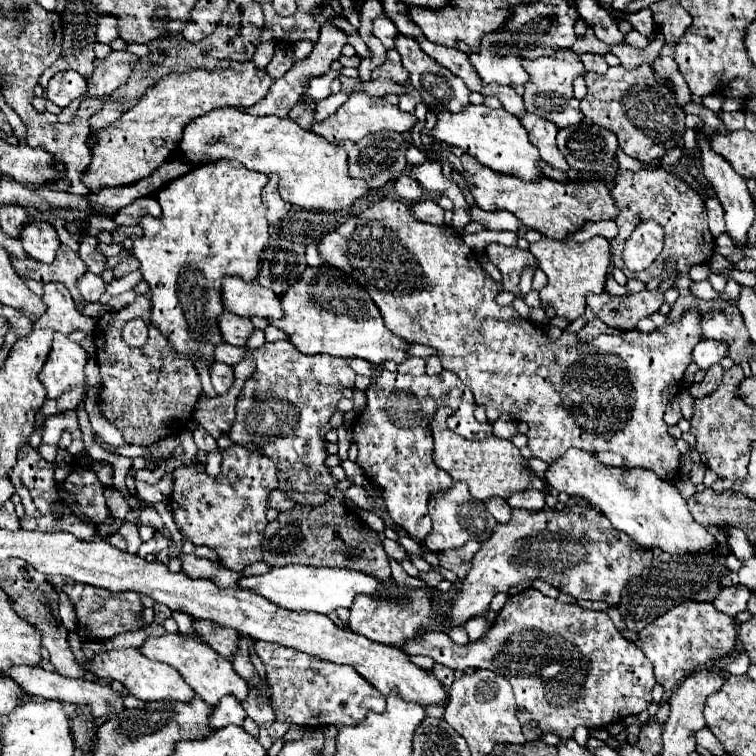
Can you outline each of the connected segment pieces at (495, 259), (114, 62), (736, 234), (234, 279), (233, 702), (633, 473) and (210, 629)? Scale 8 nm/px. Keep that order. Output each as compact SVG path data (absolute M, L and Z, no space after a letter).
M488 244L486 256L502 272L502 288L506 292L512 292L514 296L518 296L520 294L520 288L518 288L520 272L524 266L536 266L534 256L526 250L510 248L510 246L502 246L502 244Z
M113 51L108 58L96 60L94 72L88 78L88 94L86 96L104 96L112 94L120 86L124 86L134 70L138 56L127 51Z
M700 132L698 134L698 146L700 146L700 166L704 172L704 178L708 180L708 184L714 188L718 200L724 206L724 220L726 220L726 232L732 236L734 242L738 244L746 244L746 232L754 222L754 200L746 188L746 180L724 160L720 158L720 154L716 154L710 146L710 136Z
M228 276L222 282L222 300L228 312L238 316L262 316L262 318L282 318L284 310L280 306L280 296L266 290L258 282L244 282L238 276Z
M224 696L220 700L220 706L214 708L214 712L210 714L210 728L220 730L220 728L230 726L230 724L242 726L244 718L246 718L246 712L244 712L242 704L232 696Z
M570 448L548 466L544 476L558 492L566 492L568 496L576 494L590 500L596 508L600 508L600 512L604 512L616 530L626 532L644 548L660 548L672 556L716 552L714 536L692 518L686 500L680 496L676 486L658 478L652 470L610 468L604 466L594 454Z
M196 620L194 628L196 628L196 634L204 638L218 654L222 654L228 660L234 658L238 650L238 640L240 640L240 634L236 634L236 630L228 630L226 626L220 626L208 620Z

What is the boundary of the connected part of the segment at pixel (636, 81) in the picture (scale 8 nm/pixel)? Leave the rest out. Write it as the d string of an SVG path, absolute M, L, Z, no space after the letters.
M642 64L634 70L626 70L624 66L612 66L612 68L608 68L606 74L586 72L584 80L586 80L588 94L580 100L582 114L588 116L594 124L612 130L618 136L618 142L620 142L620 148L624 150L624 154L628 154L640 162L652 162L652 160L660 160L670 148L676 148L678 142L682 140L682 136L686 132L684 108L676 104L674 94L668 90L668 86L660 86L656 82L654 70L650 64Z

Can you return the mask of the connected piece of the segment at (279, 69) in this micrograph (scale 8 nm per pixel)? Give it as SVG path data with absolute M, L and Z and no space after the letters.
M278 44L276 46L276 52L270 60L270 64L266 66L266 74L272 78L272 80L278 80L282 78L290 66L294 64L294 58L292 58L292 46L290 44Z

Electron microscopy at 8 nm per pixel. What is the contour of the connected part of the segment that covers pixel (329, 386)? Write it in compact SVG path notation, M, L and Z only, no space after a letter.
M288 340L266 342L264 346L254 350L252 358L256 360L256 370L246 380L242 394L238 396L236 420L228 432L228 438L232 440L232 444L252 444L256 452L272 458L278 468L278 488L284 490L288 498L292 498L300 506L318 506L330 498L330 488L336 490L338 486L338 480L326 466L328 450L326 440L320 436L320 428L338 408L338 400L342 398L340 390L344 388L344 384L354 384L356 372L350 368L346 358L332 358L328 354L300 354L300 350L296 350Z

